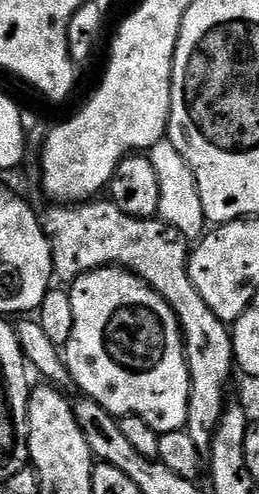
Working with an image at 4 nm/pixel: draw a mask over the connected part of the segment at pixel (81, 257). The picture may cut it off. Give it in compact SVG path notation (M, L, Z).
M96 198L86 202L77 204L61 204L58 202L50 205L52 208L47 208L41 212L41 223L43 226L43 233L47 236L48 242L51 244L51 257L53 258L53 272L56 277L59 276L63 282L74 282L78 276L83 276L87 272L92 272L98 268L110 268L118 266L126 268L129 272L134 272L136 276L142 278L147 287L151 288L155 293L167 303L172 310L175 311L175 317L179 319L179 326L183 329L183 350L187 353L187 369L189 370L189 378L191 385L189 386L189 414L187 415L186 431L189 438L193 438L194 444L201 450L210 449L213 442L213 434L215 428L219 424L219 419L223 417L223 410L229 403L227 397L227 383L231 380L231 368L236 367L235 363L235 342L233 339L233 332L228 325L221 322L221 318L217 318L217 314L213 314L213 310L209 310L209 306L205 306L205 298L201 298L201 294L197 294L197 286L193 286L193 278L189 278L189 258L191 257L191 248L189 247L188 237L183 236L173 226L169 226L166 222L156 218L154 220L142 220L141 218L133 218L129 214L125 214L125 210L117 210L117 206L109 198Z

